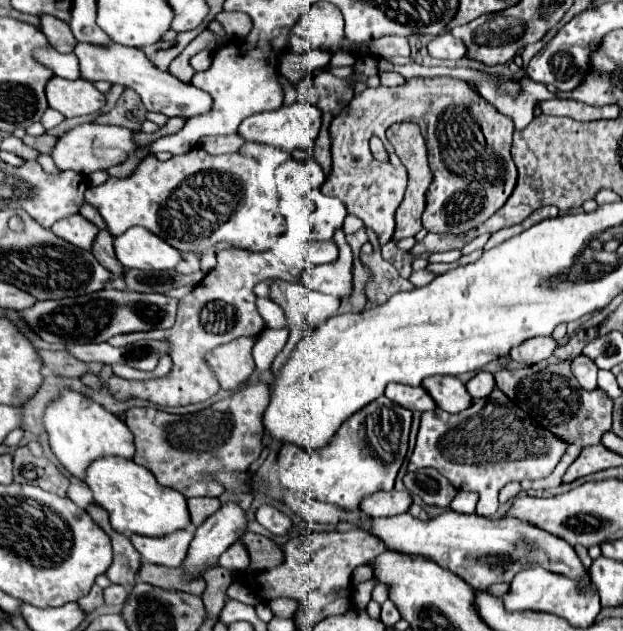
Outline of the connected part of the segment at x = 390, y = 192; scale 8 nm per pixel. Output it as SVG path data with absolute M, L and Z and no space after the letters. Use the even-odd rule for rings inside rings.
M449 76L409 78L403 86L395 88L365 88L331 122L333 172L321 186L321 192L339 198L349 214L359 216L367 228L377 232L381 246L393 236L393 212L401 204L401 188L375 188L373 164L369 164L369 138L373 134L383 138L391 124L405 120L421 126L433 168L433 184L427 192L427 208L423 212L425 230L463 234L471 226L483 224L507 202L517 182L517 168L509 154L513 122L471 92L465 80ZM479 130L485 138L483 146L479 146ZM487 148L499 158L487 160Z

